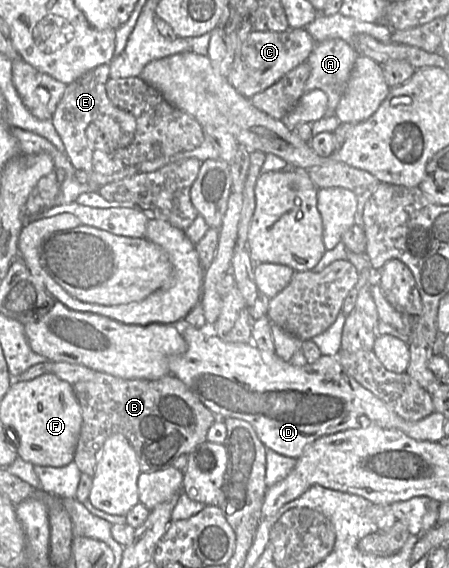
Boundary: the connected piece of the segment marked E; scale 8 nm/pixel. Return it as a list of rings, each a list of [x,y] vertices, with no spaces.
[[[109,64],[98,65],[66,85],[51,122],[60,136],[65,154],[76,170],[93,172],[93,150],[86,138],[86,128],[94,123],[102,132],[105,142],[112,150],[128,146],[133,140],[136,130],[135,117],[112,104],[106,93],[106,83],[110,78]]]

